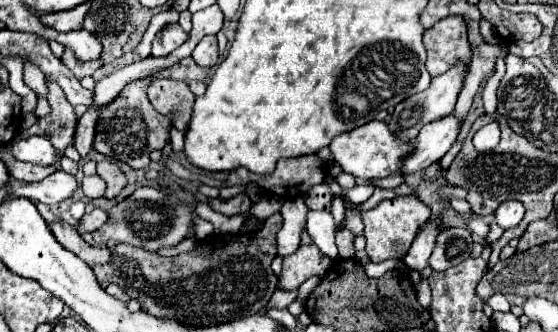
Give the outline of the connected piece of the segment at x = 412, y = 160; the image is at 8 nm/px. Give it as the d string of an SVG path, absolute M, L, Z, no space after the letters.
M450 114L442 120L426 124L420 134L416 136L416 146L412 154L404 156L404 162L400 166L400 174L414 174L426 170L432 162L440 160L450 146L456 142L460 132L460 122Z

